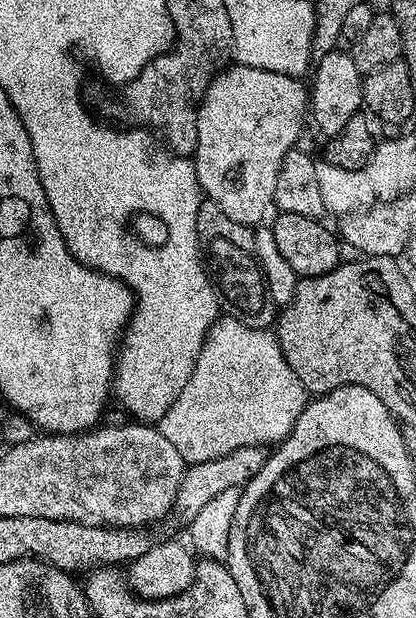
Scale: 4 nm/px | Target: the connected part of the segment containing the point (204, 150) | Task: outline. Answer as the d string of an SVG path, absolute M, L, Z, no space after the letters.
M232 64L230 67L217 74L213 79L213 83L208 87L207 94L203 96L203 100L199 102L199 114L197 115L197 147L193 154L195 162L195 170L197 171L197 179L199 180L200 190L210 200L218 205L225 216L233 219L233 223L241 223L242 225L250 225L258 227L268 220L267 212L272 212L275 203L275 192L277 191L277 175L281 171L281 163L285 159L285 155L290 149L296 148L299 132L303 129L303 120L306 122L309 117L309 89L306 84L298 77L290 77L289 75L278 74L277 71L262 70L261 67L251 67Z

